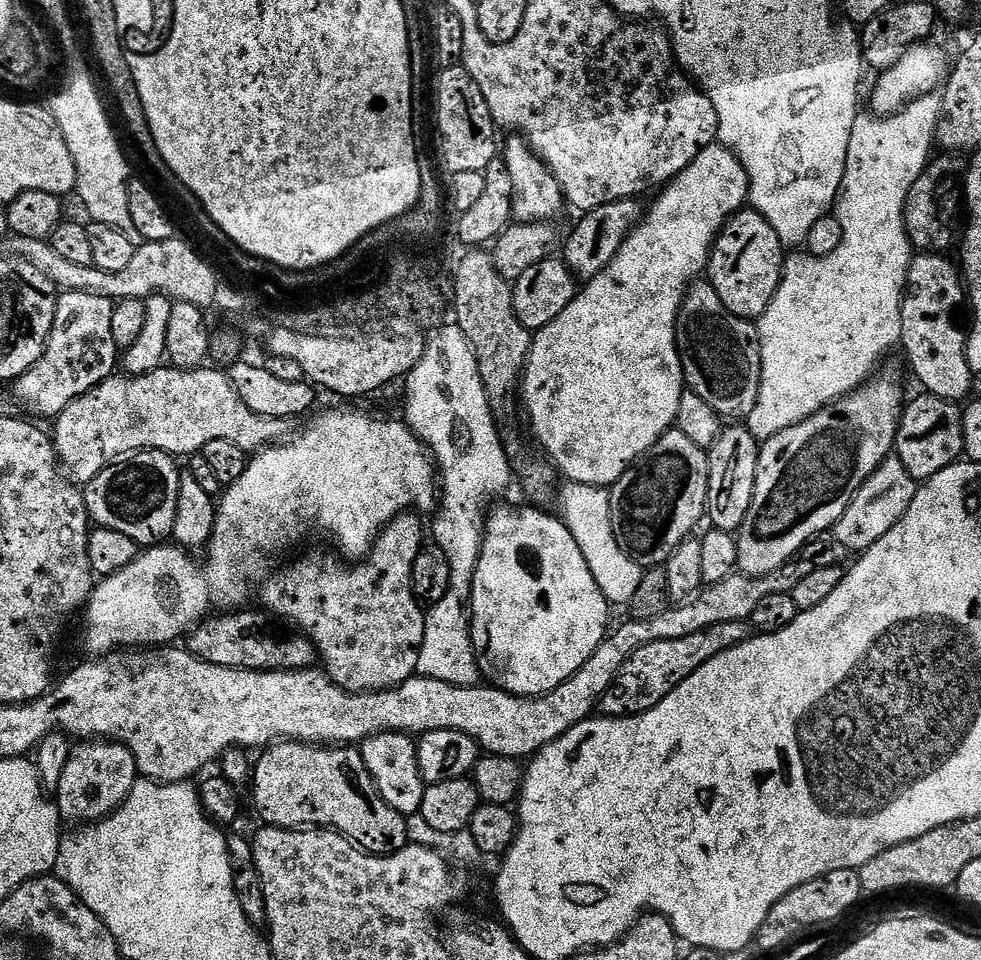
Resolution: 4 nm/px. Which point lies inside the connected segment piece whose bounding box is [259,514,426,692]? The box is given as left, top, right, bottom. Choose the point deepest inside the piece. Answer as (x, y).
(368, 624)

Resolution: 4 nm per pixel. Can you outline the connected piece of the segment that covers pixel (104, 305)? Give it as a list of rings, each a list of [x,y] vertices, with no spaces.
[[[64,292],[56,301],[56,317],[42,358],[16,377],[15,399],[40,416],[55,418],[79,396],[109,379],[118,368],[114,330],[110,330],[113,301],[89,292]]]

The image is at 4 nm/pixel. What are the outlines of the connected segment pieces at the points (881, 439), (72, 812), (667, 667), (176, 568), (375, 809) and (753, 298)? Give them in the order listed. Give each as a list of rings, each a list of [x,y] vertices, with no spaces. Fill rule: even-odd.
[[[869,379],[851,395],[825,406],[801,424],[790,426],[760,444],[754,498],[740,531],[735,533],[736,562],[743,575],[758,577],[778,570],[805,544],[831,530],[870,474],[874,474],[883,460],[893,455],[896,432],[906,407],[906,395],[894,381],[876,379]]]
[[[115,742],[77,743],[66,762],[66,770],[62,770],[62,778],[54,790],[54,803],[60,810],[61,821],[68,823],[69,820],[72,826],[87,826],[97,820],[103,820],[105,816],[112,815],[124,803],[124,799],[130,794],[137,779],[136,759],[132,751],[124,744]]]
[[[682,638],[650,642],[637,650],[621,666],[610,690],[606,690],[606,694],[601,698],[599,711],[606,716],[639,716],[641,712],[658,706],[658,702],[666,698],[666,694],[670,694],[681,682],[690,678],[690,674],[678,672],[678,660],[682,658],[682,654],[692,654],[692,652],[676,652],[678,642],[682,642]],[[678,674],[682,678],[678,678]]]
[[[152,546],[141,551],[126,567],[113,576],[103,577],[93,587],[83,613],[88,627],[84,644],[92,654],[136,650],[141,646],[168,646],[209,615],[212,588],[207,578],[196,572],[196,564],[185,549],[164,547],[168,546]]]
[[[277,742],[267,750],[259,753],[260,761],[254,764],[254,785],[256,784],[256,812],[264,819],[265,825],[273,828],[291,828],[293,830],[304,830],[309,826],[315,826],[320,830],[331,830],[339,832],[341,836],[351,840],[353,844],[362,852],[369,853],[373,856],[390,856],[394,852],[399,852],[401,848],[409,843],[408,822],[405,817],[400,816],[378,794],[374,782],[364,765],[364,759],[360,753],[359,747],[356,746],[313,746],[311,744],[302,744],[299,742]]]
[[[748,206],[728,217],[708,258],[707,279],[714,286],[722,306],[743,320],[755,321],[770,306],[784,275],[786,249],[779,234],[755,208]]]

